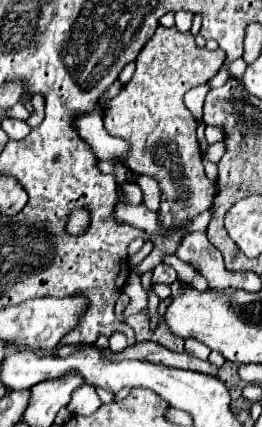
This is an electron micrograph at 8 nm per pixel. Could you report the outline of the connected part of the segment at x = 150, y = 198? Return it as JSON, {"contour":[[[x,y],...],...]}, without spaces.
{"contour":[[[143,174],[143,176],[137,178],[137,184],[143,190],[143,206],[149,208],[149,210],[153,210],[153,212],[157,212],[159,210],[159,196],[161,196],[157,180],[153,176]]]}

